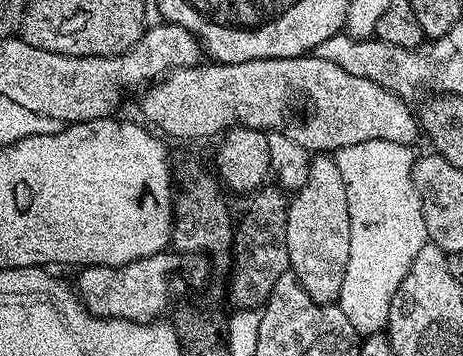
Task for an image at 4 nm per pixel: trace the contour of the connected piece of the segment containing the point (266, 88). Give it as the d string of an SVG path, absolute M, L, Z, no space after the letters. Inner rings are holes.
M316 55L251 59L247 63L230 65L192 65L165 74L152 82L141 95L141 113L146 117L144 120L166 138L182 137L185 141L191 140L192 137L213 137L216 133L221 135L230 129L244 127L282 133L287 135L287 139L299 143L299 147L308 149L310 154L329 155L343 147L375 139L412 146L417 133L419 137L419 117L414 110L413 113L409 110L410 102L395 96L371 79L359 79L359 75L349 75L347 71L343 71L343 67L327 63L327 59Z

